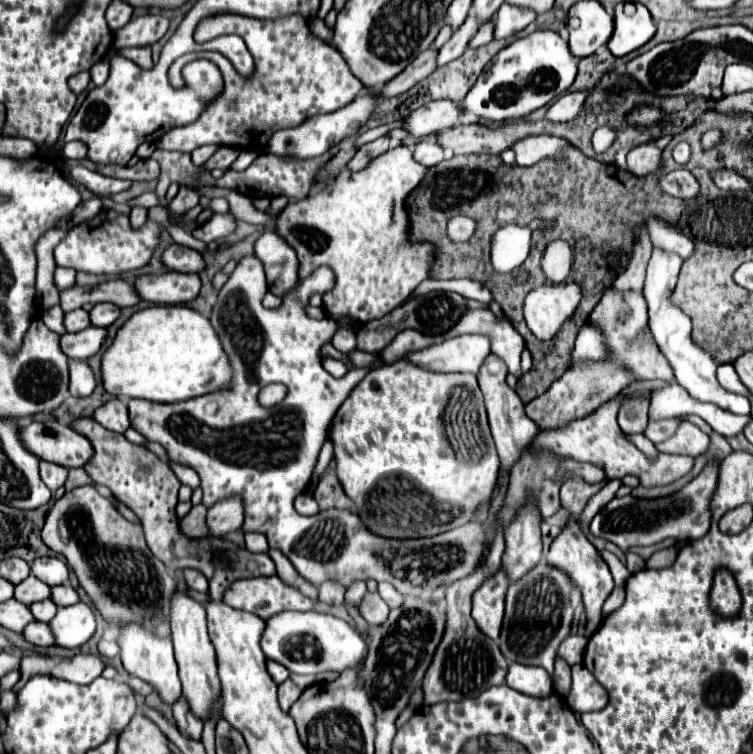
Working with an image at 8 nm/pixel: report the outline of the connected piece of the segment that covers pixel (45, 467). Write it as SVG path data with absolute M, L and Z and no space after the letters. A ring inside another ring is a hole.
M40 462L40 476L42 476L42 480L44 480L44 484L52 490L52 492L56 492L60 486L64 486L64 482L66 482L66 478L68 478L68 470L66 468L62 468L62 466L58 466L58 464L48 464L48 462Z

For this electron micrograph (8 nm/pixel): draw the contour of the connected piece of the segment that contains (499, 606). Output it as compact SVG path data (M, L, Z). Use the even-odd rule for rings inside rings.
M500 568L496 574L488 576L484 584L472 594L472 618L488 638L498 640L502 616L504 616L504 596L510 586L510 578Z

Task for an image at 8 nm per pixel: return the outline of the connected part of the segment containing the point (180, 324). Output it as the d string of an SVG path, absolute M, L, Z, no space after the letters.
M150 306L134 312L116 332L100 362L102 386L112 396L182 402L226 388L232 376L208 318L186 306Z

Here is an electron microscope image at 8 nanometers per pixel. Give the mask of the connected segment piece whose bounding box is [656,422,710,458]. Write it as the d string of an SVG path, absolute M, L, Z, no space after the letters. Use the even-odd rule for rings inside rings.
M682 422L678 432L668 438L666 442L658 444L657 449L661 453L686 454L686 456L700 456L710 446L710 438L692 422Z

